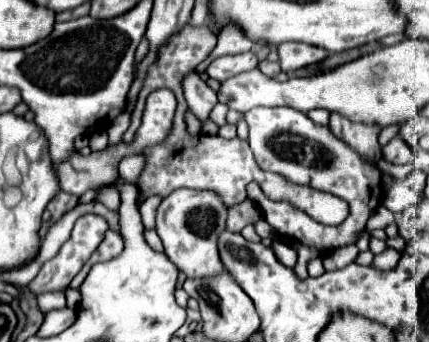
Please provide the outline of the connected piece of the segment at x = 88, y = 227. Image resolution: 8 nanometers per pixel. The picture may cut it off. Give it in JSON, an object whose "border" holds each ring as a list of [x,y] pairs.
{"border":[[[83,214],[77,222],[75,222],[75,228],[71,232],[71,238],[61,246],[61,250],[57,252],[55,258],[47,260],[39,274],[29,282],[29,290],[39,296],[43,292],[55,292],[55,290],[67,290],[71,280],[75,278],[75,274],[81,270],[81,266],[89,260],[89,256],[97,250],[97,246],[103,242],[105,238],[105,232],[107,232],[107,220],[97,216],[97,214]]]}

